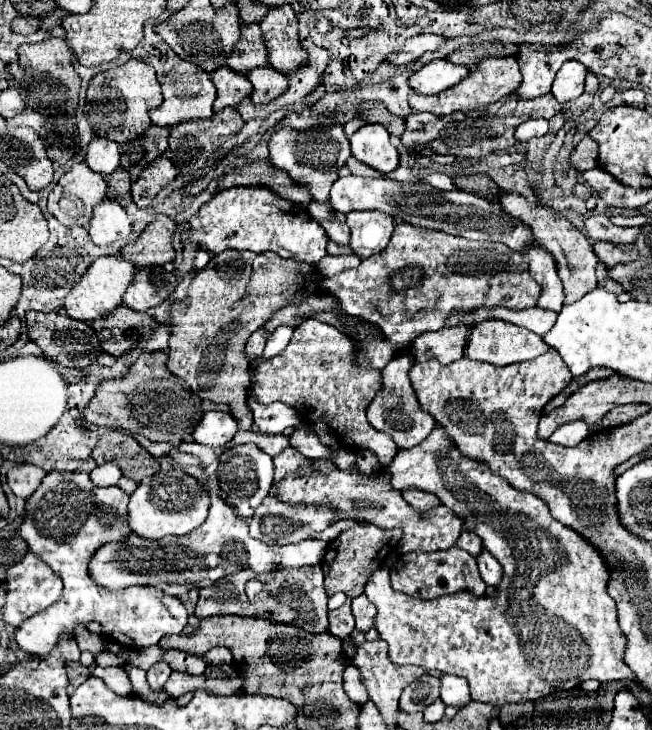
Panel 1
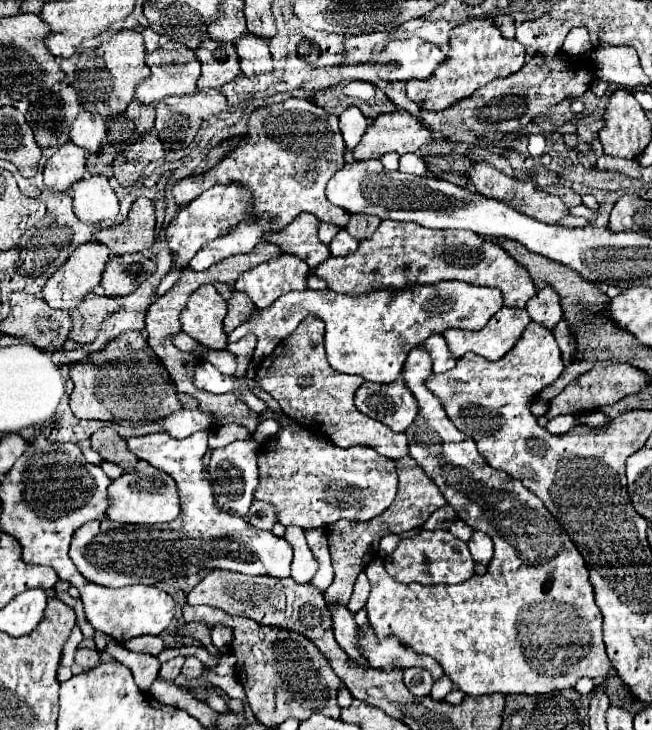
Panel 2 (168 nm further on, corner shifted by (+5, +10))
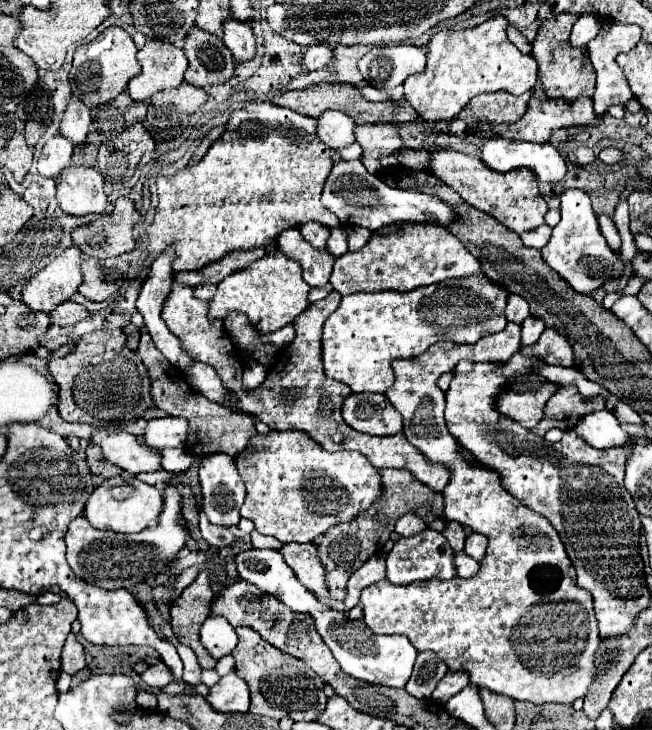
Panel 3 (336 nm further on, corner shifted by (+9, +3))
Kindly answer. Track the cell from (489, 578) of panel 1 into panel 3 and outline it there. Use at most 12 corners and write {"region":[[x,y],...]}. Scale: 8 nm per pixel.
{"region":[[471,533],[465,553],[481,561],[487,549],[487,537]]}

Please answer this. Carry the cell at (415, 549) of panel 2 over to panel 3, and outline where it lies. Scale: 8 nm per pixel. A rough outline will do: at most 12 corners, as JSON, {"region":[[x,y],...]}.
{"region":[[429,527],[401,537],[387,579],[409,585],[457,577],[455,551]]}

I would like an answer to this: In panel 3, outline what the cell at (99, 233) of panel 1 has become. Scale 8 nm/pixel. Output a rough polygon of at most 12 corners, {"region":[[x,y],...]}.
{"region":[[69,165],[57,179],[67,215],[103,215],[103,175]]}

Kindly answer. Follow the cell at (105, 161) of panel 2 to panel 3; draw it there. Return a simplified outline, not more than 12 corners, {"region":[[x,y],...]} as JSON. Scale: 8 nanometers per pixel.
{"region":[[99,145],[75,147],[73,161],[95,167]]}

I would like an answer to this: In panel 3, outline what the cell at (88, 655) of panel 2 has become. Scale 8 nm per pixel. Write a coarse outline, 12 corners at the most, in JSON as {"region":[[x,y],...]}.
{"region":[[71,633],[61,653],[61,669],[77,673],[85,667],[83,645]]}

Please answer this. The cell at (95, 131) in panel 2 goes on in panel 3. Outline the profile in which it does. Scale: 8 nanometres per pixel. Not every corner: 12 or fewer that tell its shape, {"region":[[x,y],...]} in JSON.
{"region":[[69,101],[61,135],[85,145],[91,111],[81,101]]}

